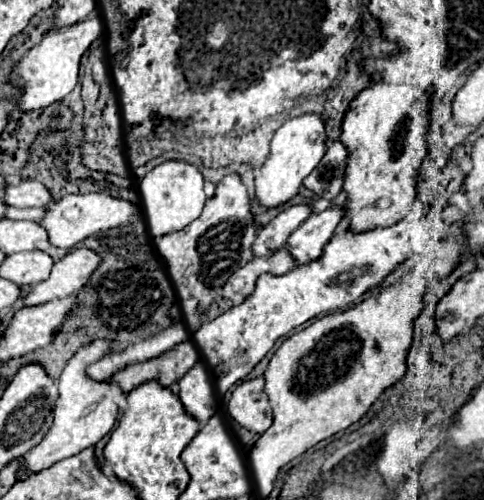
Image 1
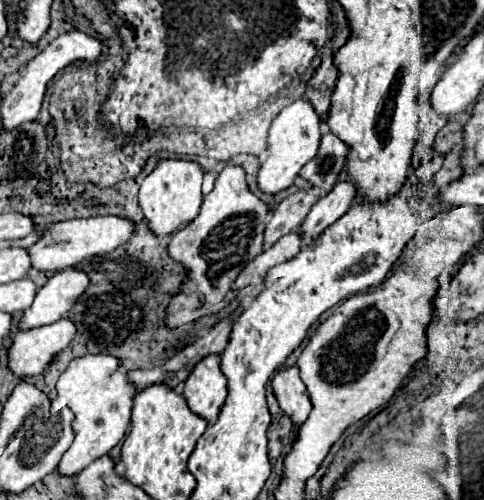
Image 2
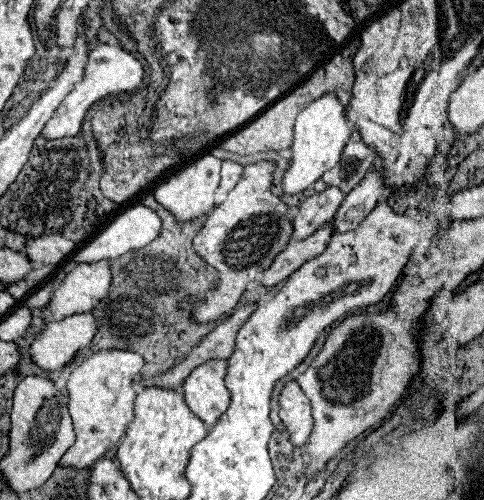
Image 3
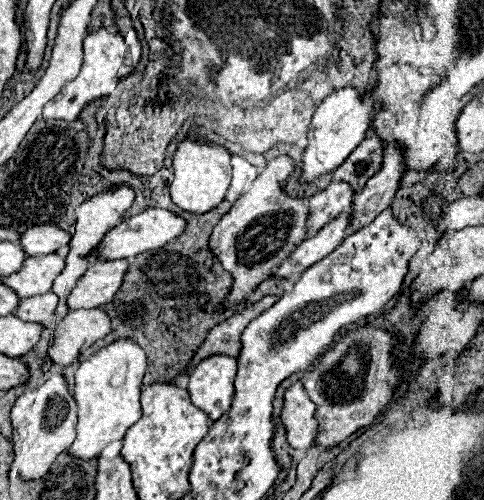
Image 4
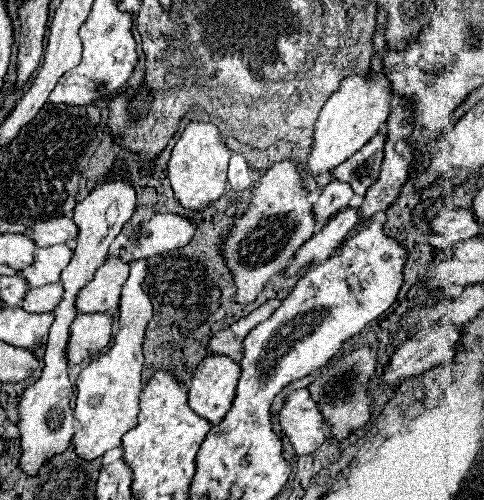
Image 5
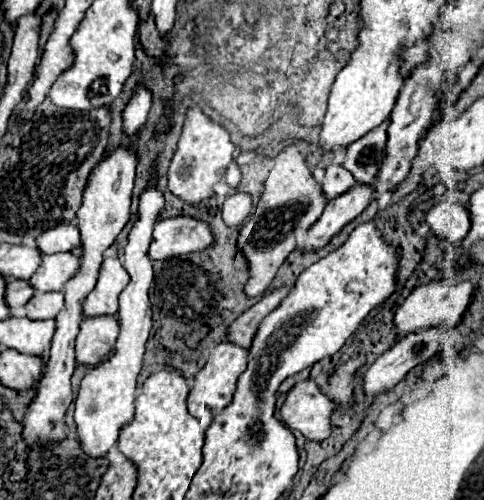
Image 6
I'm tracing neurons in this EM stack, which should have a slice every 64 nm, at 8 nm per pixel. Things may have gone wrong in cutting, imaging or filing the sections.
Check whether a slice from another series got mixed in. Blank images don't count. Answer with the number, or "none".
none

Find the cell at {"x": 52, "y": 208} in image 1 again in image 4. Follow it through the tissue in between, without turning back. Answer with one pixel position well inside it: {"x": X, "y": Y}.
{"x": 147, "y": 231}

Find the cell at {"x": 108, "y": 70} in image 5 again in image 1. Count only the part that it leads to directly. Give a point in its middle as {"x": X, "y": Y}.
{"x": 48, "y": 71}

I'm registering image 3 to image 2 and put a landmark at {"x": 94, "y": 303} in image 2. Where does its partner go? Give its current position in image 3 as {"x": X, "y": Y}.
{"x": 109, "y": 304}

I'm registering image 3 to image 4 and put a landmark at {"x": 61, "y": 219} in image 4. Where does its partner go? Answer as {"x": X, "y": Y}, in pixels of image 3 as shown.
{"x": 76, "y": 229}

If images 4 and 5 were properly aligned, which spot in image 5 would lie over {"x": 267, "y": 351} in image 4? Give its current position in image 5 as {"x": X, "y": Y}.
{"x": 264, "y": 360}

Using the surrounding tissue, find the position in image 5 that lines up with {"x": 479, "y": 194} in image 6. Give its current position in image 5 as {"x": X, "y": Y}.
{"x": 477, "y": 201}

